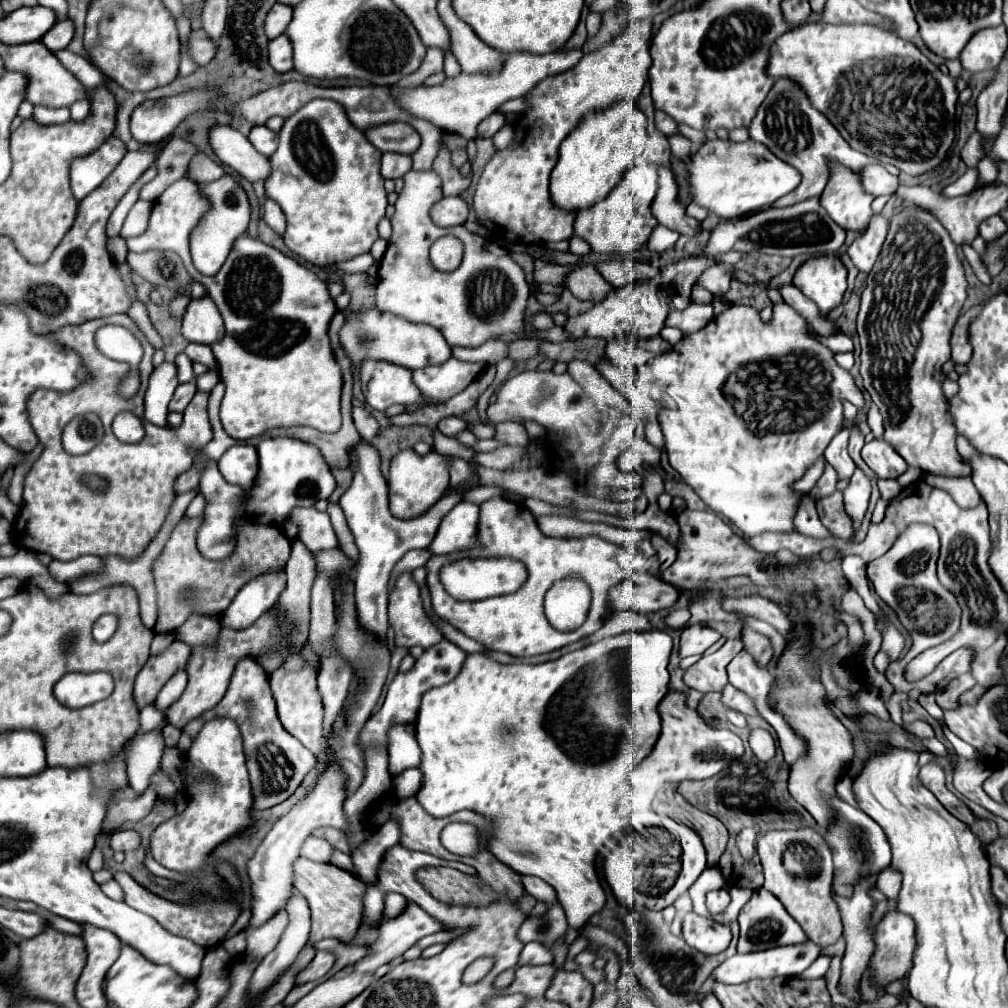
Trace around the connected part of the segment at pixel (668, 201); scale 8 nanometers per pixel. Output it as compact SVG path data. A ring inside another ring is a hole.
M670 165L658 167L658 193L652 203L652 215L660 225L678 231L680 235L696 235L700 231L700 221L686 215L686 205L678 199L678 183Z

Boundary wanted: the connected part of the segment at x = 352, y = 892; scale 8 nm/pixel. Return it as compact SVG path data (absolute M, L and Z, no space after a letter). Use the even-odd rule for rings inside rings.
M302 857L294 863L294 885L306 897L312 911L310 943L326 937L346 943L354 937L354 933L360 927L360 919L364 911L362 899L366 893L366 885L362 885L362 881L354 877L354 873L348 873L332 863L314 863Z

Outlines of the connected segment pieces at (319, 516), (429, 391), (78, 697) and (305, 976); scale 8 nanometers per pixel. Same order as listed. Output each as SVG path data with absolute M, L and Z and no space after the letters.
M314 507L294 509L294 513L290 513L290 519L300 527L298 539L302 539L302 543L312 553L338 547L338 539L332 529L328 513L322 513Z
M450 357L440 365L412 371L412 379L420 389L422 397L428 399L432 405L438 405L464 391L472 381L478 379L484 369L484 363L466 363Z
M66 673L56 685L54 695L64 707L86 707L102 701L112 693L112 675L96 673Z
M318 951L316 957L298 973L298 983L308 983L308 981L320 981L326 977L326 973L334 967L336 955L332 951Z

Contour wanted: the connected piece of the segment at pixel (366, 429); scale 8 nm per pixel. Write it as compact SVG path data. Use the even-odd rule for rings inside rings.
M354 407L352 409L352 419L354 419L354 425L356 425L356 429L358 429L358 433L364 441L370 441L370 439L376 437L378 421L364 407Z

